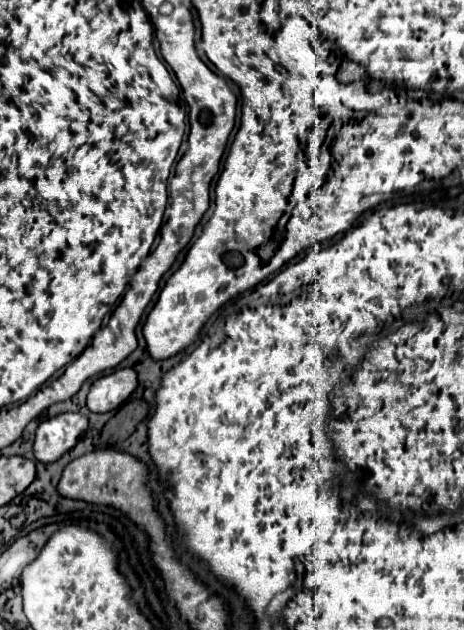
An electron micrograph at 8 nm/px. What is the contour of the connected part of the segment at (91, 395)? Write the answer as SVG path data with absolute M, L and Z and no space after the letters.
M117 369L111 375L97 379L87 393L87 407L93 413L107 413L121 407L137 387L137 373L133 369Z

